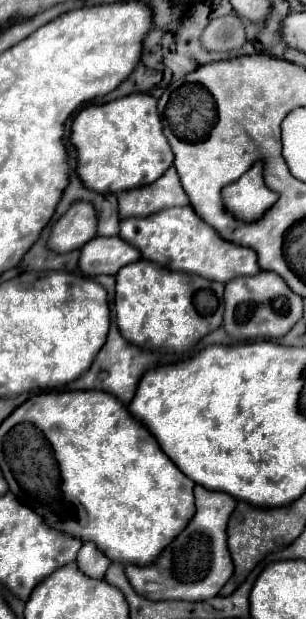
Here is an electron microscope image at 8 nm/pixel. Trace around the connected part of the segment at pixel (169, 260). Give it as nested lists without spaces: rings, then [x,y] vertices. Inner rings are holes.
[[[191,205],[169,207],[147,217],[125,217],[121,219],[119,237],[131,243],[133,247],[137,247],[145,259],[159,263],[169,271],[203,275],[207,279],[219,279],[219,283],[227,283],[229,279],[239,275],[259,273],[255,251],[249,247],[225,241],[213,227],[209,227],[193,211]]]

